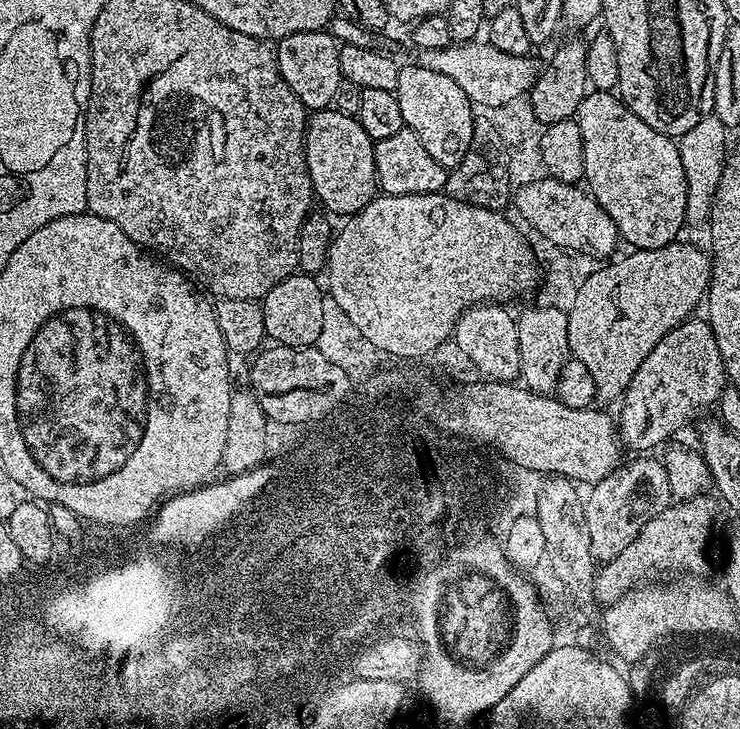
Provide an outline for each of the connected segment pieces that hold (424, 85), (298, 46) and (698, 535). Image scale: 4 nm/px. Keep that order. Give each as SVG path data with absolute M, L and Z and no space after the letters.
M408 62L400 68L395 94L402 110L404 127L418 134L434 162L449 170L456 168L470 146L474 119L474 106L466 94L462 94L458 82L450 82L450 78L446 78L446 74L438 74L438 70L426 70Z
M321 30L318 32L299 32L290 34L282 38L275 45L276 65L290 90L294 90L296 97L301 100L308 110L324 110L335 101L338 94L338 86L343 82L342 66L338 66L338 54L340 53L340 44L331 36L331 31Z
M702 495L695 496L690 500L677 500L669 504L666 510L662 510L662 514L650 518L650 522L646 522L642 534L638 534L638 538L634 538L634 542L630 542L630 546L626 546L626 550L622 550L622 554L618 554L618 558L607 561L597 571L595 599L601 605L607 606L618 602L627 592L633 591L637 586L651 581L648 580L651 576L660 576L663 572L706 571L708 568L708 543L712 540L712 523L716 520L716 508L708 499L707 495Z

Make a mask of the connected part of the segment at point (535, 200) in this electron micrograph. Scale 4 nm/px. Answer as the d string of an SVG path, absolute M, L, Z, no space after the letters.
M545 178L538 182L530 182L529 184L521 184L516 189L516 207L515 215L518 214L530 227L536 228L536 232L544 240L549 240L554 247L559 250L565 250L569 245L574 247L574 253L582 254L585 252L588 256L608 256L611 257L618 245L618 237L616 227L610 218L610 214L606 214L606 210L602 210L602 206L598 206L598 202L583 187L576 184L567 184L561 180L553 180Z

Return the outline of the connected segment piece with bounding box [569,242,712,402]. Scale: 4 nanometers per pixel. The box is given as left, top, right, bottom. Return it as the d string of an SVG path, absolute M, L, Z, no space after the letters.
M673 242L673 243L667 244L666 246L662 246L658 250L632 250L632 251L629 251L630 253L629 256L624 256L621 258L621 260L613 259L611 262L608 262L608 263L613 262L613 264L608 264L605 266L605 268L598 269L597 272L595 272L595 270L589 271L588 277L586 278L586 280L588 281L588 284L585 284L584 288L581 289L579 299L576 299L576 303L574 303L574 306L571 308L572 317L569 318L570 351L571 351L571 355L579 359L582 362L583 366L586 366L586 370L590 372L590 376L593 378L593 386L595 388L595 399L597 401L600 401L600 402L601 400L614 400L614 402L619 401L622 395L624 394L624 392L627 390L627 387L630 386L630 382L631 382L631 379L634 378L634 374L637 374L639 366L642 365L642 362L645 361L646 356L650 354L651 350L654 349L654 346L657 346L658 342L662 341L663 336L667 332L674 330L681 323L688 320L689 317L691 317L693 313L695 313L692 311L694 311L695 308L699 306L699 304L701 307L702 301L705 299L705 297L707 297L708 286L712 282L712 257L711 255L709 255L707 251L705 251L705 249L703 252L702 249L695 248L695 246L692 244L680 244L680 243L681 242Z

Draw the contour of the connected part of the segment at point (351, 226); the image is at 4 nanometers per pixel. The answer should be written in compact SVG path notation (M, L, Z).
M444 192L434 194L402 194L401 196L377 195L371 200L361 212L347 217L344 224L339 225L338 231L332 237L332 245L328 248L328 263L326 265L327 291L334 300L341 306L347 318L357 327L359 339L366 345L383 353L385 357L401 356L407 362L414 361L415 354L422 351L427 357L432 356L435 347L444 348L453 339L456 323L460 317L473 306L484 306L489 302L508 302L511 296L527 290L530 282L536 276L536 268L532 265L532 252L528 244L520 235L519 227L509 229L511 219L503 211L496 211L493 208L483 208L477 204L467 204L464 200L455 200Z

